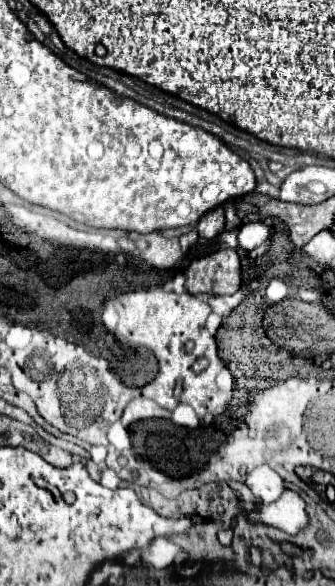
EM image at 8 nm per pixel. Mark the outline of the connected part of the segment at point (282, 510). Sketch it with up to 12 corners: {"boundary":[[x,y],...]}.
{"boundary":[[290,489],[258,505],[248,521],[298,533],[308,525],[306,503]]}

